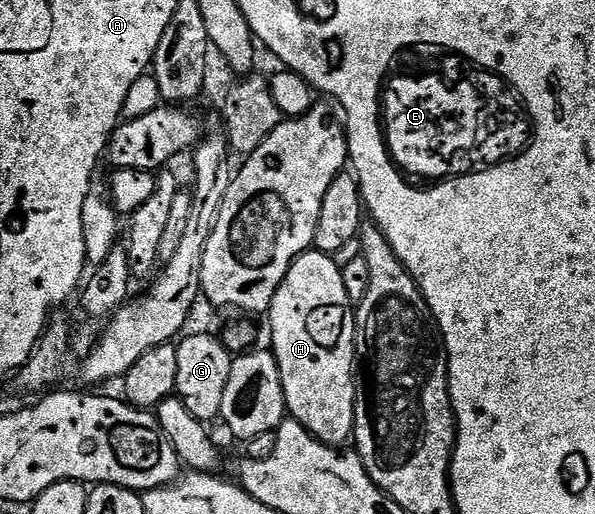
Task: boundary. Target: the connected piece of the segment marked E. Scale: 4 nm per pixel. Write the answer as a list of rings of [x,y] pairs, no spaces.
[[[406,43],[404,53],[394,61],[392,73],[384,81],[376,81],[376,131],[380,133],[382,143],[385,144],[385,157],[389,157],[389,162],[394,167],[397,178],[405,184],[409,192],[433,192],[435,189],[450,184],[454,179],[460,179],[466,175],[476,175],[478,171],[488,171],[490,167],[500,163],[508,163],[518,159],[518,155],[531,151],[538,142],[538,122],[537,116],[526,109],[524,93],[516,81],[502,81],[500,75],[494,75],[492,69],[486,65],[472,65],[472,57],[464,50],[456,49],[453,45],[448,47],[448,53],[438,51],[438,47],[420,47],[418,43]]]

